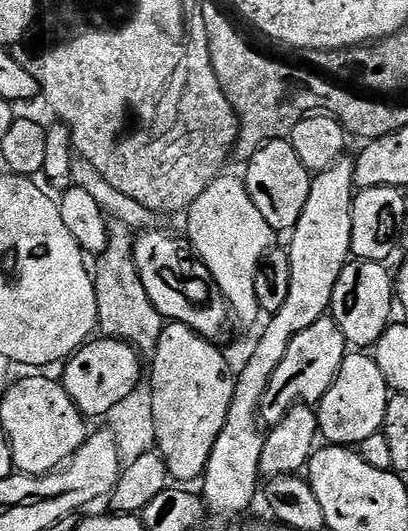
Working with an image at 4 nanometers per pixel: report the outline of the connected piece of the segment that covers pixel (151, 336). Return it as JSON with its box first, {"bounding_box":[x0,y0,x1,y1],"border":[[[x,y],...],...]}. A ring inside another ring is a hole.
{"bounding_box":[95,221,166,356],"border":[[[113,221],[108,228],[108,243],[99,255],[100,271],[95,271],[96,303],[98,304],[98,330],[103,337],[116,338],[130,344],[141,355],[150,356],[158,348],[166,319],[154,308],[146,288],[142,288],[142,276],[136,270],[132,244],[134,231],[122,222]]]}

